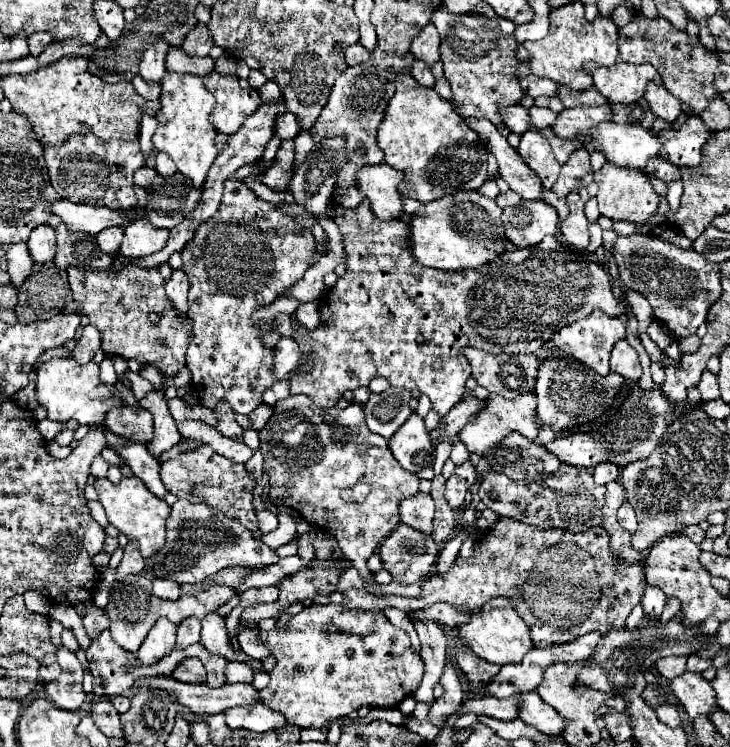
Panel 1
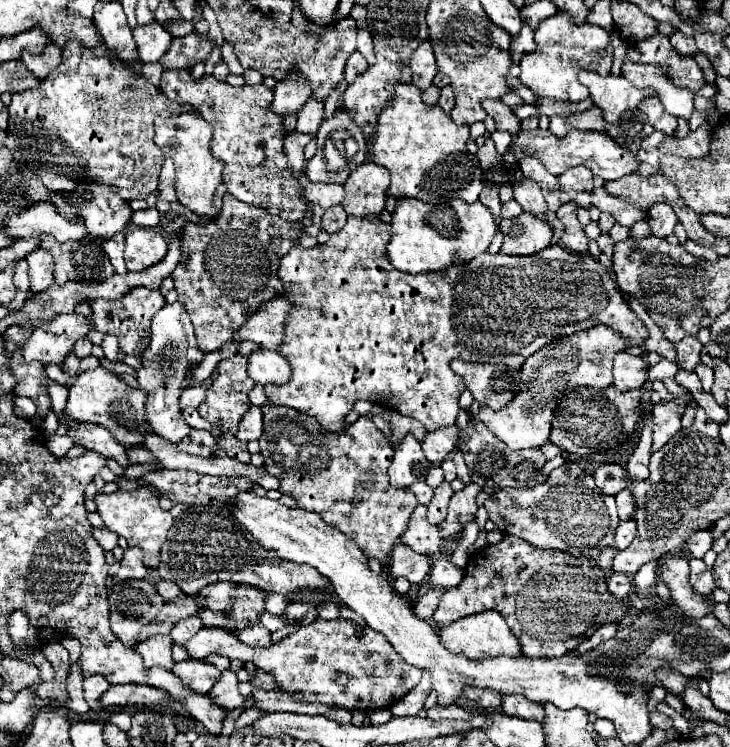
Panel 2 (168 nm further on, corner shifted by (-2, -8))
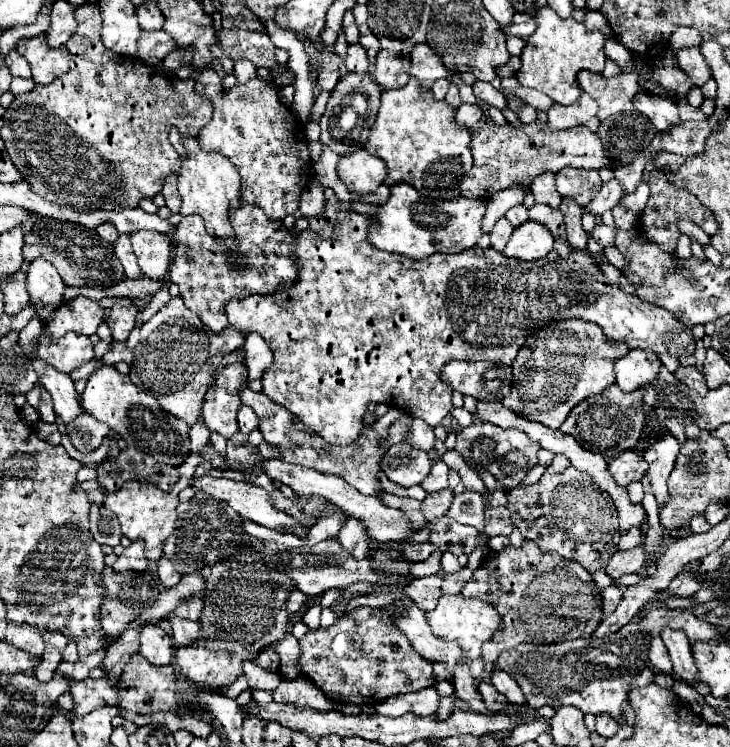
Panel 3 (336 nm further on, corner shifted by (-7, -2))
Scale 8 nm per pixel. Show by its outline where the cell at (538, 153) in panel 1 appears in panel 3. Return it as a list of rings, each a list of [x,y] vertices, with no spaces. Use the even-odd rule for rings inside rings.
[[[546,171],[542,175],[538,175],[534,179],[534,183],[530,185],[534,197],[536,197],[536,203],[546,203],[546,205],[552,205],[554,209],[560,207],[560,193],[556,191],[556,183],[554,183],[554,173],[552,171]]]

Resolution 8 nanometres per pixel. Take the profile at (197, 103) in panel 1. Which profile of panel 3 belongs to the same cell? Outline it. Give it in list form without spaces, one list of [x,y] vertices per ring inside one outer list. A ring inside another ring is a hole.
[[[186,137],[184,139],[186,155],[180,157],[180,173],[178,173],[178,191],[182,197],[182,215],[200,215],[204,219],[206,229],[210,235],[216,237],[232,237],[232,225],[230,225],[230,209],[238,207],[240,203],[240,177],[234,165],[216,151],[204,151],[198,143],[198,137]]]

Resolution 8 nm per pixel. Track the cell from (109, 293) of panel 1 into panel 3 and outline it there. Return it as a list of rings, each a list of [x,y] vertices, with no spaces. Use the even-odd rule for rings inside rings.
[[[130,301],[130,305],[116,303],[110,309],[110,315],[106,319],[106,325],[112,331],[114,341],[126,341],[130,331],[134,329],[134,317],[136,317],[136,303]]]

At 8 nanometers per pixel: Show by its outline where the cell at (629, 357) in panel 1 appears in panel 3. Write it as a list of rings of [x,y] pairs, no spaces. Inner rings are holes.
[[[632,349],[614,365],[616,383],[622,391],[634,391],[652,383],[660,373],[660,359],[650,351]]]

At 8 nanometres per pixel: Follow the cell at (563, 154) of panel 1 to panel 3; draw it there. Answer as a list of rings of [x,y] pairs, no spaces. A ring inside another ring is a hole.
[[[462,103],[456,111],[458,125],[470,129],[480,127],[478,133],[472,137],[472,157],[474,167],[472,171],[462,179],[462,195],[464,197],[478,197],[487,200],[496,191],[514,187],[518,183],[530,185],[536,175],[544,171],[558,173],[562,167],[582,167],[582,169],[614,169],[616,163],[606,155],[604,145],[600,141],[598,133],[592,133],[586,127],[574,127],[566,131],[552,131],[546,123],[534,121],[530,125],[522,125],[520,129],[512,127],[510,123],[506,127],[496,127],[484,113],[478,117],[478,107]]]

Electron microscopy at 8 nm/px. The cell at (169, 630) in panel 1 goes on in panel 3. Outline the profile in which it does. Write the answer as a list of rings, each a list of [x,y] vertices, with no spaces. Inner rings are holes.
[[[148,625],[148,627],[142,629],[140,653],[152,665],[170,665],[172,663],[172,651],[174,651],[172,639],[162,627]]]

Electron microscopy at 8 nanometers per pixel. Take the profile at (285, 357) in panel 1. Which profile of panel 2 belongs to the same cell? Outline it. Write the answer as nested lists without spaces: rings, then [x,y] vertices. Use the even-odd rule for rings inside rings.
[[[255,349],[249,357],[249,377],[255,383],[275,383],[283,385],[291,377],[291,365],[287,363],[285,357],[281,357],[277,351],[267,351],[267,349]]]

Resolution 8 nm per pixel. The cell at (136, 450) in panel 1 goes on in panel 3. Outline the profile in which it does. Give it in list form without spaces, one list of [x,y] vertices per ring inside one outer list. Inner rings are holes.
[[[34,359],[32,365],[34,365],[34,371],[38,373],[38,379],[40,379],[42,387],[54,399],[56,415],[64,421],[66,427],[70,427],[72,421],[84,413],[84,409],[80,407],[80,403],[76,399],[76,389],[74,389],[74,383],[72,383],[70,375],[56,371],[54,367],[50,367],[42,359]]]

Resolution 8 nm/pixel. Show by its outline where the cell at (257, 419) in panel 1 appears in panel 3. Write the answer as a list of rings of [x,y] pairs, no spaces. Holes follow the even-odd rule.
[[[242,405],[242,409],[238,411],[238,425],[240,425],[240,431],[246,435],[258,429],[258,415],[254,413],[254,409],[250,409],[248,405]]]

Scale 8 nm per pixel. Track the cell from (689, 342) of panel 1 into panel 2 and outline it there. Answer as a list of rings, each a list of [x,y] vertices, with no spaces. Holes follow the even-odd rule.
[[[685,337],[681,339],[675,349],[677,349],[677,363],[683,369],[695,369],[695,365],[699,363],[699,355],[701,355],[701,343],[697,337]]]

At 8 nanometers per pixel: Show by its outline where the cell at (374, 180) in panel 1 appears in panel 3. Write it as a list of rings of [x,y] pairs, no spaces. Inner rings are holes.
[[[366,149],[342,155],[338,161],[338,177],[350,189],[352,197],[374,193],[386,179],[386,161],[370,155]]]

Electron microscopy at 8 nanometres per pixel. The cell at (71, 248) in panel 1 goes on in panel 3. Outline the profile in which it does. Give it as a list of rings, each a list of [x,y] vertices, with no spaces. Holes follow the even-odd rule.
[[[50,219],[50,225],[32,227],[32,233],[26,235],[24,241],[24,259],[34,261],[38,257],[52,261],[52,265],[60,271],[62,281],[74,287],[110,287],[114,281],[122,281],[122,277],[126,277],[118,257],[114,257],[114,245],[98,237],[94,229],[80,223]]]

